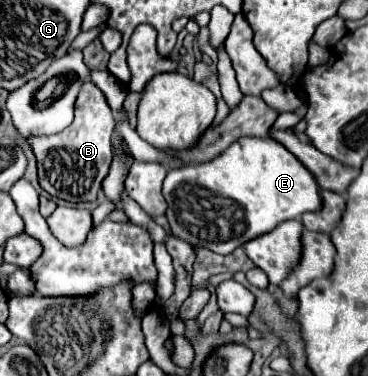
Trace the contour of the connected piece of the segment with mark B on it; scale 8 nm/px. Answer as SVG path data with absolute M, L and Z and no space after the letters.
M85 83L75 103L73 123L55 135L33 135L29 145L37 157L39 185L53 197L81 203L95 201L101 181L111 165L111 137L115 129L115 117L105 101L105 95L93 85Z

